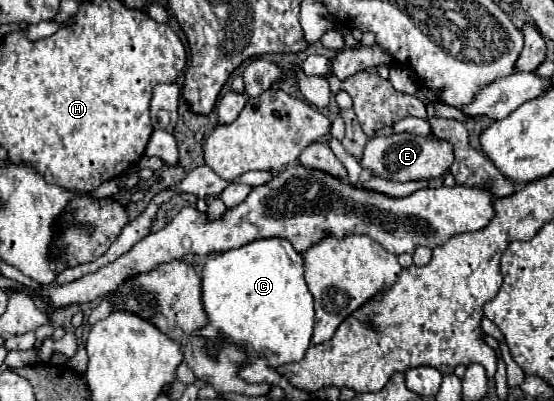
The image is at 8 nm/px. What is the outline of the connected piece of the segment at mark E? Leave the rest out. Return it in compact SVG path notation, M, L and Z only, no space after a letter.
M399 133L399 135L387 135L387 137L373 137L361 157L361 167L369 169L373 175L383 179L395 179L395 181L415 181L415 179L433 179L441 177L449 171L455 155L453 145L445 139L437 139L435 135L411 135L411 133Z

